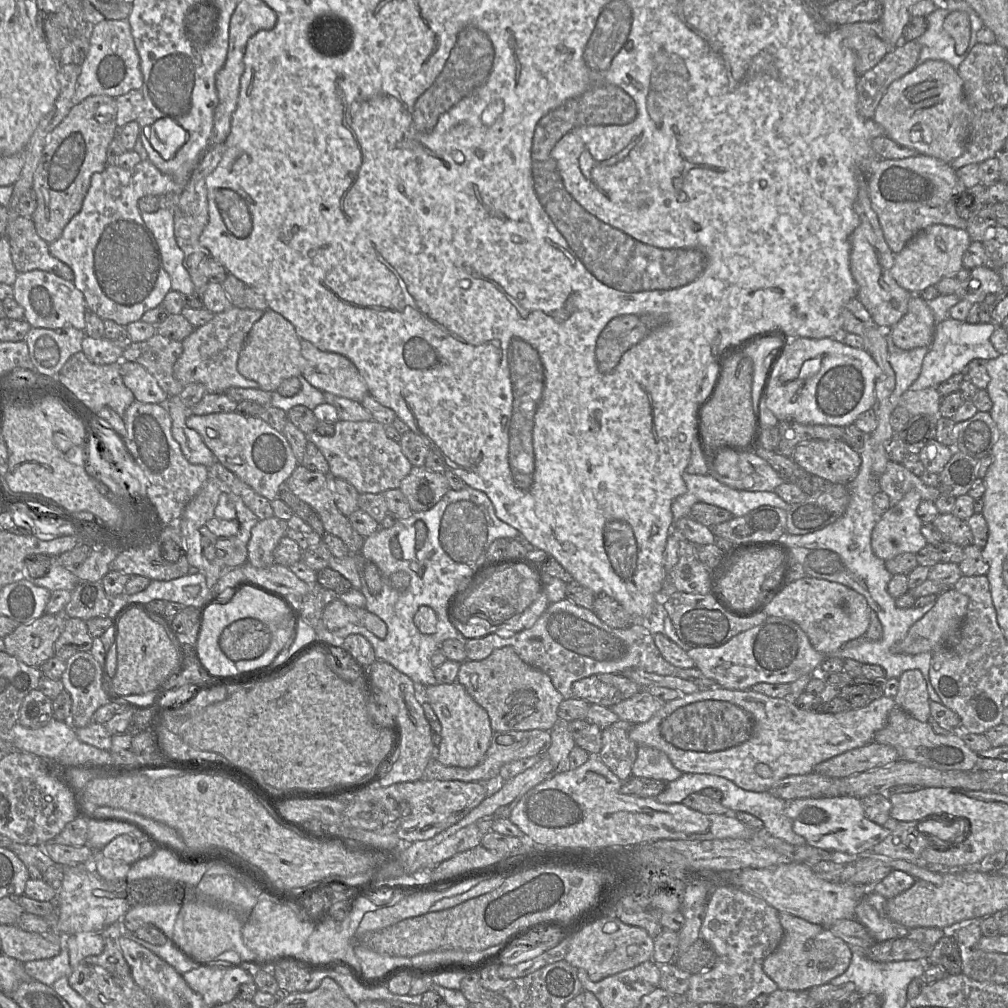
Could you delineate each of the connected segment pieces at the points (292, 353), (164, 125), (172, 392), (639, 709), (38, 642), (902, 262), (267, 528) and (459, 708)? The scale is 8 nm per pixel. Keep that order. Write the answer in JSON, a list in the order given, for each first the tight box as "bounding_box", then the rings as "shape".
[{"bounding_box":[237,309,306,392],"shape":[[[267,309],[263,316],[254,323],[240,351],[237,369],[245,378],[258,383],[266,392],[275,392],[287,378],[302,375],[306,360],[301,355],[301,339],[294,326],[281,314]]]},{"bounding_box":[148,118,187,160],"shape":[[[170,118],[158,119],[148,130],[148,140],[165,160],[173,158],[187,138],[187,131]]]},{"bounding_box":[123,333,185,397],"shape":[[[156,333],[146,341],[132,342],[124,349],[123,360],[144,366],[169,397],[172,397],[179,395],[185,387],[173,374],[173,366],[182,351],[180,341]]]},{"bounding_box":[611,688,666,724],"shape":[[[642,688],[634,696],[611,706],[611,710],[617,714],[619,720],[638,724],[647,722],[656,714],[666,702],[649,693],[648,688]]]},{"bounding_box":[3,614,64,667],"shape":[[[43,614],[30,623],[21,623],[3,638],[5,652],[28,666],[40,667],[54,656],[54,644],[64,629],[63,614]]]},{"bounding_box":[890,224,971,294],"shape":[[[942,224],[928,226],[918,232],[895,255],[895,262],[890,273],[899,286],[912,294],[919,294],[927,287],[936,285],[944,277],[963,268],[962,258],[971,242],[971,238],[965,229]]]},{"bounding_box":[247,516,287,568],"shape":[[[272,516],[259,520],[251,530],[247,544],[247,562],[256,568],[266,568],[274,563],[273,551],[280,539],[286,536],[287,521]]]},{"bounding_box":[415,681,493,766],"shape":[[[458,681],[428,686],[415,683],[415,689],[423,700],[430,703],[441,724],[441,741],[436,748],[436,759],[446,766],[476,766],[485,757],[493,735],[487,711]]]}]

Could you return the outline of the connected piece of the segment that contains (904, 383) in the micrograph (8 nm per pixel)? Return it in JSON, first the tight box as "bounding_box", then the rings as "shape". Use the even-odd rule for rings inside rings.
{"bounding_box":[888,340,929,408],"shape":[[[889,340],[888,360],[895,372],[895,389],[892,393],[894,408],[898,399],[906,392],[913,382],[919,377],[924,357],[929,351],[928,346],[904,350],[895,347]]]}

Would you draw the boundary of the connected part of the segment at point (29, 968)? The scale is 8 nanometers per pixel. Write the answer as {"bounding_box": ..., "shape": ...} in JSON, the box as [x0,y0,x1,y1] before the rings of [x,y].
{"bounding_box":[24,938,72,986],"shape":[[[62,938],[62,947],[58,955],[26,962],[24,969],[32,979],[48,986],[52,986],[59,978],[68,977],[72,972],[72,967],[69,964],[69,952],[64,945],[64,939]]]}

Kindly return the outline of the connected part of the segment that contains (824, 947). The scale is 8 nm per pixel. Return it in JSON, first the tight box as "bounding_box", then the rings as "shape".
{"bounding_box":[763,912,852,990],"shape":[[[779,912],[779,920],[783,928],[783,938],[778,948],[763,962],[763,971],[777,984],[778,989],[809,990],[812,987],[830,983],[833,978],[847,970],[852,958],[852,948],[845,941],[836,937],[829,927],[810,923],[785,912]]]}

